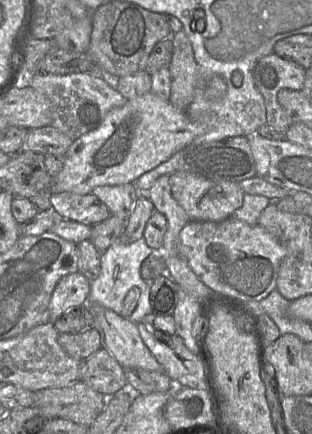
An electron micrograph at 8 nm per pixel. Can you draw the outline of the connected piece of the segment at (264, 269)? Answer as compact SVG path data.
M231 216L221 222L190 220L179 235L179 254L211 291L243 301L261 301L276 289L279 266L286 252L284 247L259 224L251 226Z

